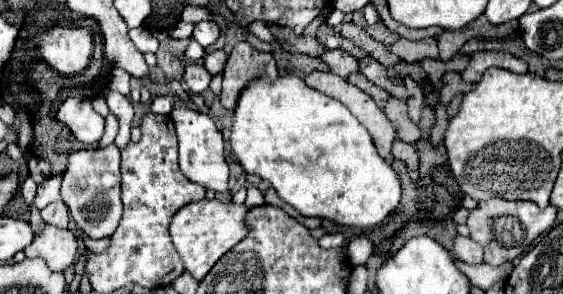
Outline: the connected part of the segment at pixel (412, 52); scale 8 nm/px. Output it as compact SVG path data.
M399 38L389 46L393 54L397 54L405 62L419 62L423 58L439 58L437 54L437 40L425 38L425 40L407 40Z

